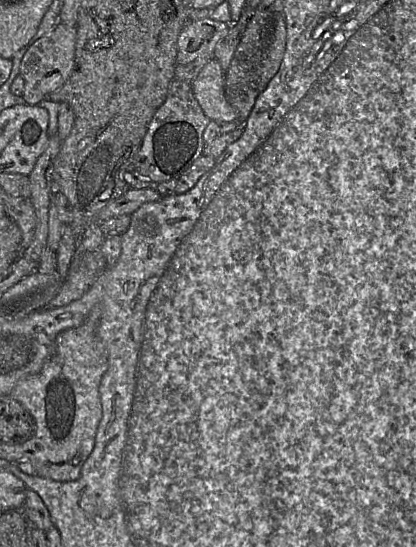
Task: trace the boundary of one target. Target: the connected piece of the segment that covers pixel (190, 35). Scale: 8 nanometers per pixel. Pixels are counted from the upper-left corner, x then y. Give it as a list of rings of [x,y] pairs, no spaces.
[[[205,18],[189,22],[177,41],[176,63],[188,65],[201,55],[213,54],[220,40],[229,34],[229,24]]]

